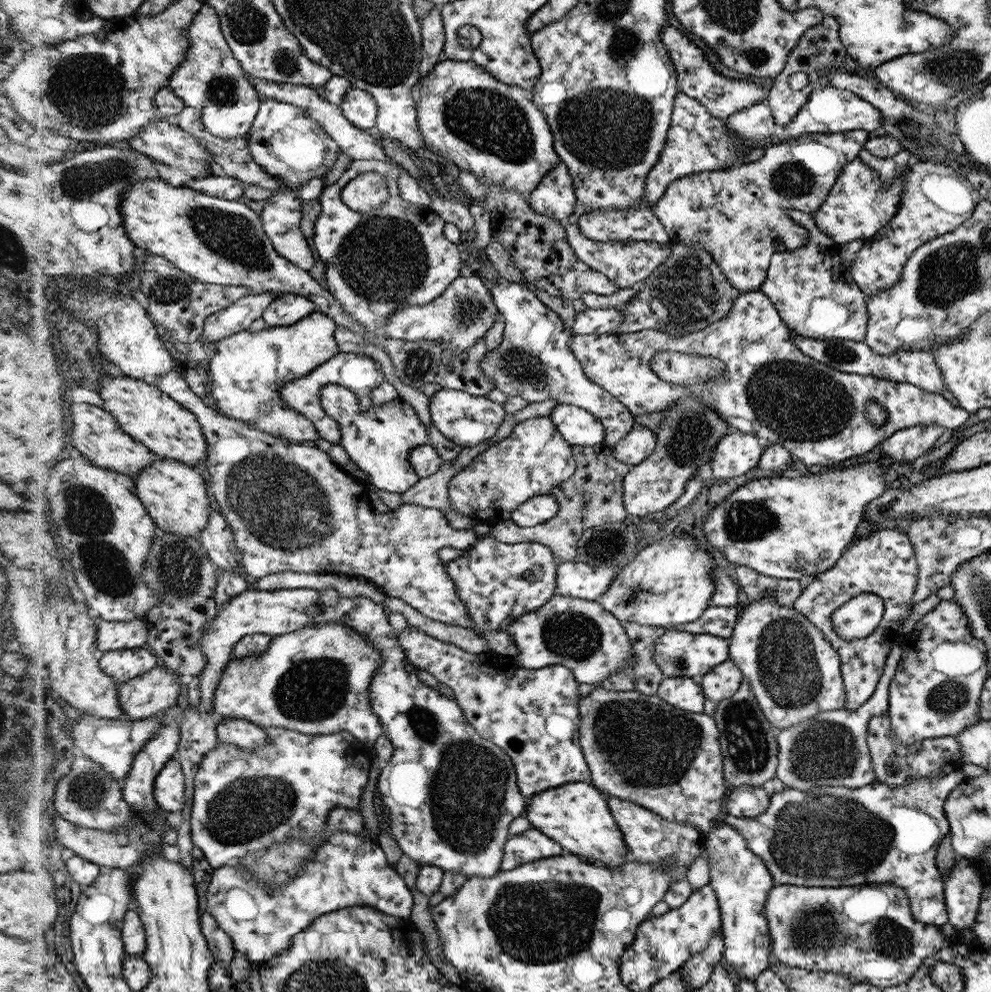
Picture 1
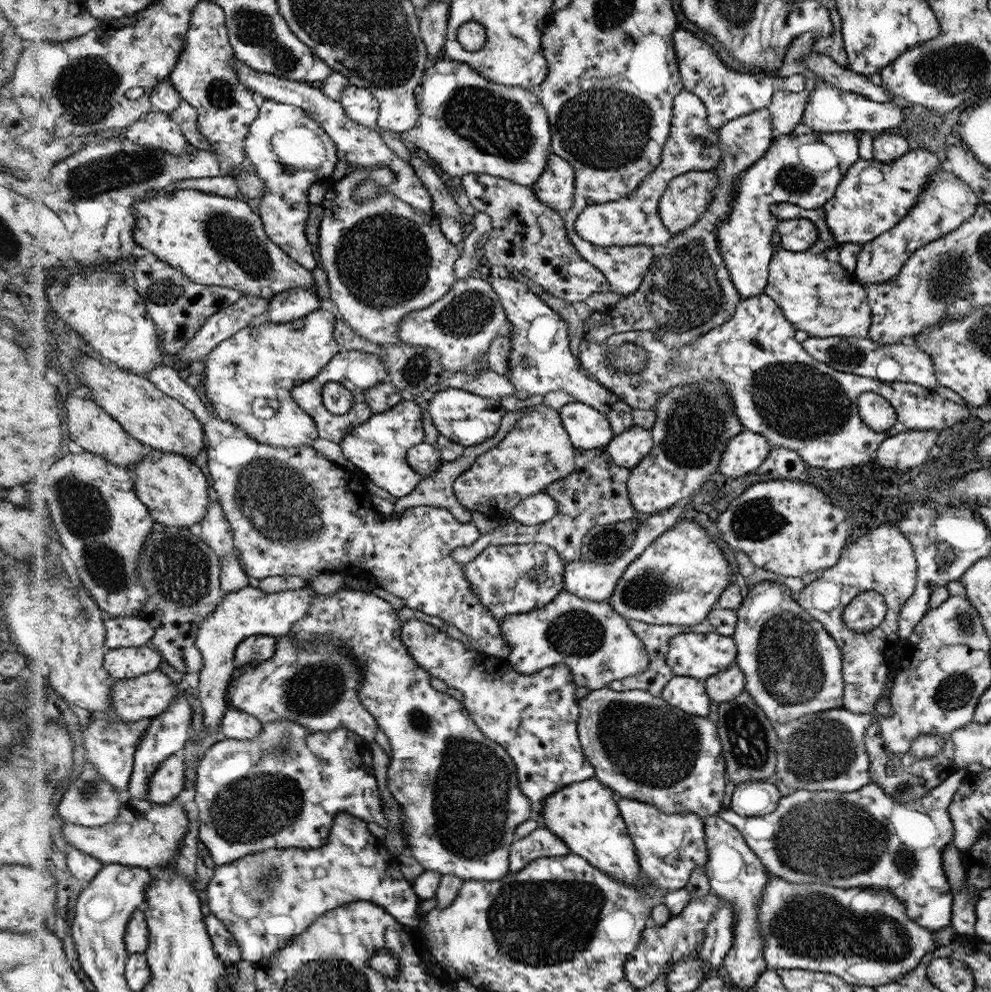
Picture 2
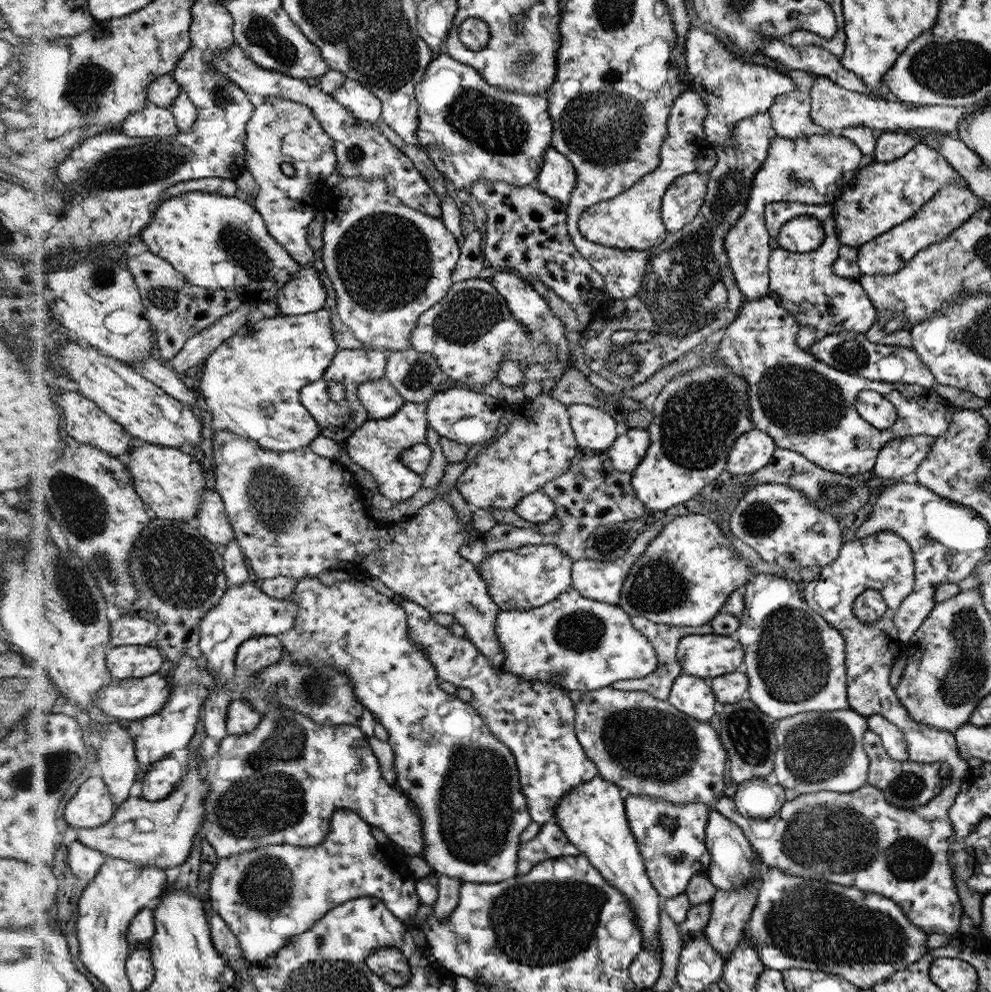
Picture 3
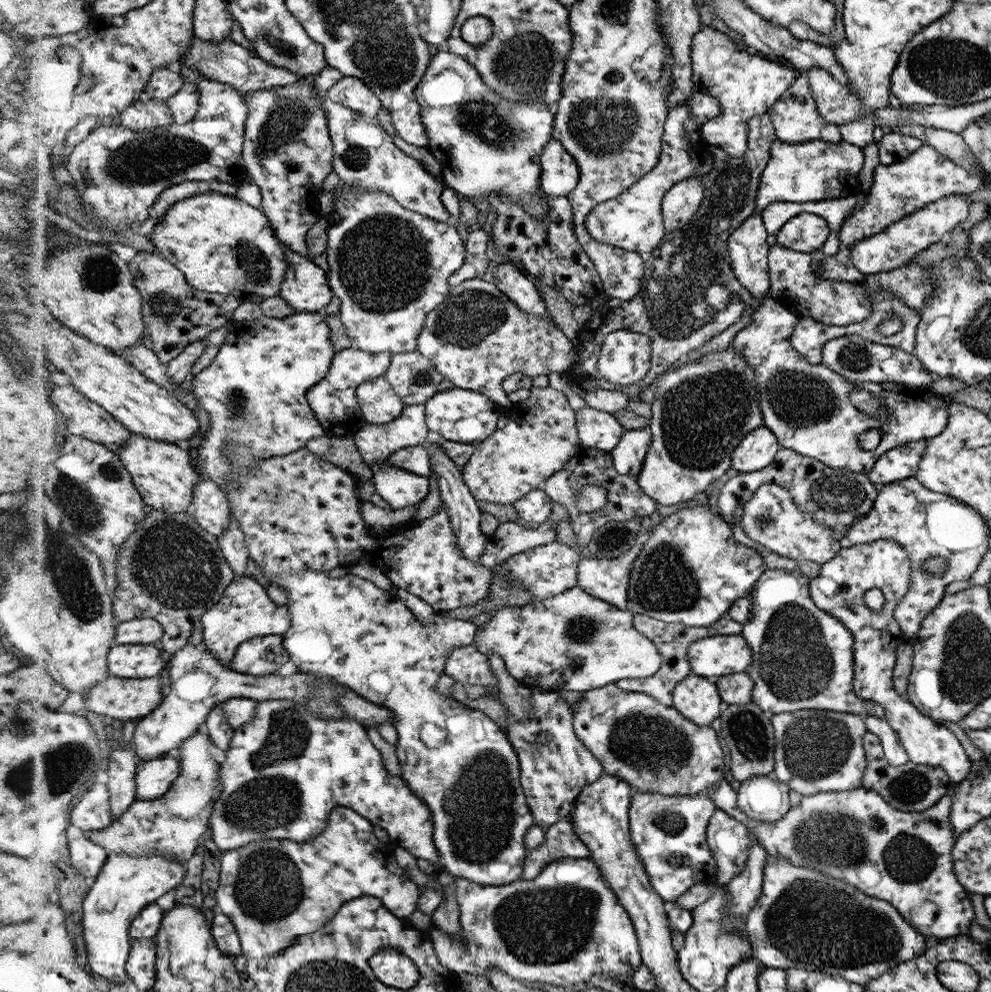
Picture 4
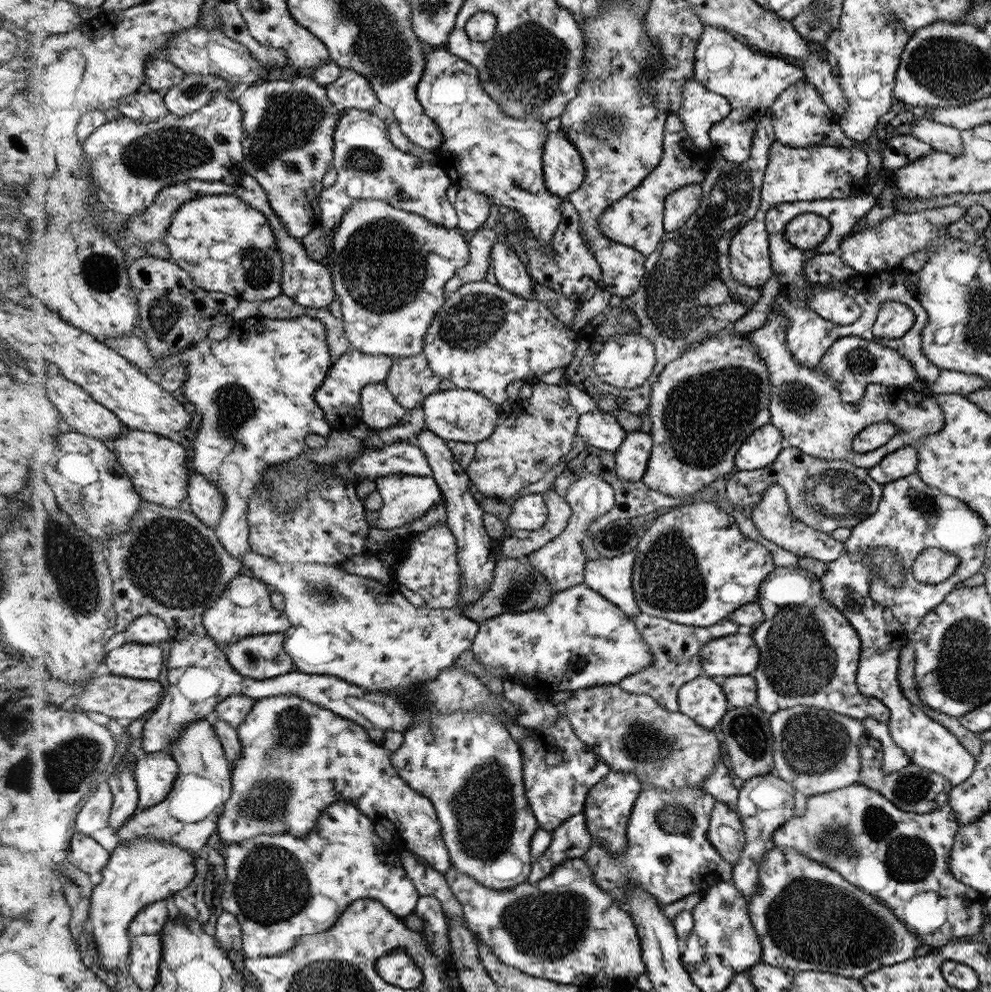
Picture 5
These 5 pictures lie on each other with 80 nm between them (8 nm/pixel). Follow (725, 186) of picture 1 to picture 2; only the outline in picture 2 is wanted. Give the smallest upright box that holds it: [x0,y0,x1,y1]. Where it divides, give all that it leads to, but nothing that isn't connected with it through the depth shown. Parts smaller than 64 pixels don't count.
[657,130,860,298]

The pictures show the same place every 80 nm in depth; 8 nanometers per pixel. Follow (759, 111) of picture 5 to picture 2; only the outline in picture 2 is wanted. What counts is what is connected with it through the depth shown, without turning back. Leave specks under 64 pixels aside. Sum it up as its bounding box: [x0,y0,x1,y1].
[673,27,807,131]

